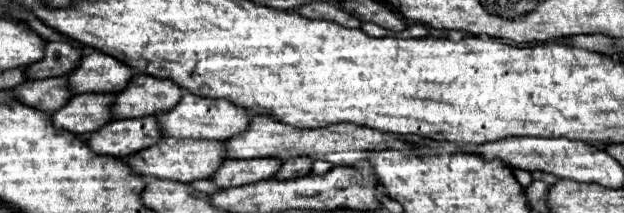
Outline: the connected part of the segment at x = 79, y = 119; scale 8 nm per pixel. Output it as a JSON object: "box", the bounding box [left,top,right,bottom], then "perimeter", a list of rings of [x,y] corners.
{"box":[51,94,111,134],"perimeter":[[[75,94],[67,104],[51,114],[53,126],[59,130],[69,130],[73,134],[91,134],[95,126],[111,122],[107,114],[107,98],[111,94]]]}

